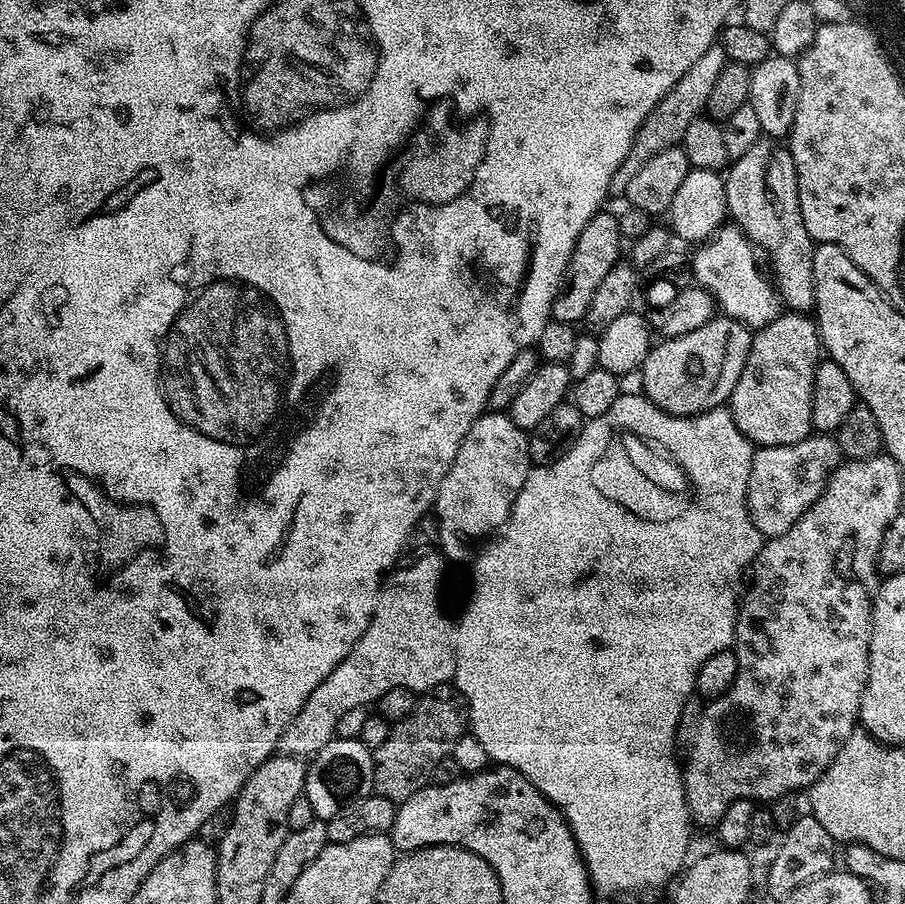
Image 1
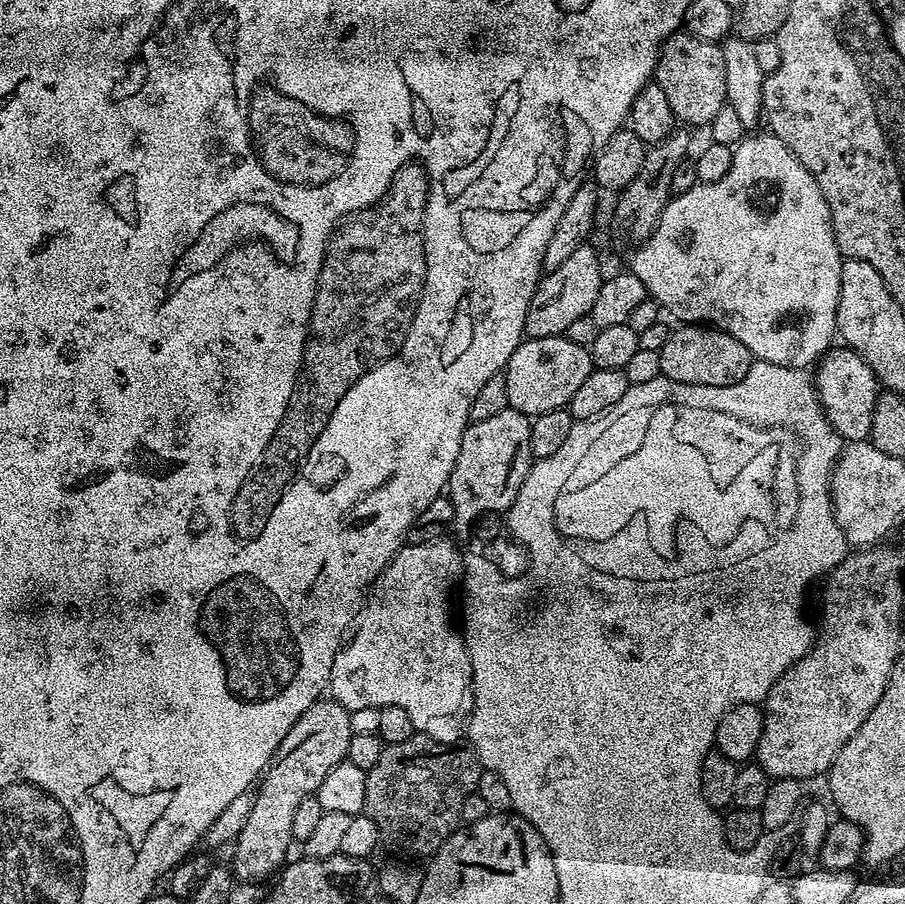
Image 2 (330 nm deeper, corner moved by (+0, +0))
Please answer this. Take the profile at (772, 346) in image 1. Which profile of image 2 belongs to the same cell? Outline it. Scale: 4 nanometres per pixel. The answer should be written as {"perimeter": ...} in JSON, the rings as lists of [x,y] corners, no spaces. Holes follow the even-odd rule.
{"perimeter":[[[847,346],[839,347],[828,348],[819,361],[820,369],[814,379],[815,399],[841,441],[864,442],[870,437],[870,422],[874,422],[874,406],[880,397],[882,385],[876,379],[874,370],[866,366],[866,362],[857,352]]]}

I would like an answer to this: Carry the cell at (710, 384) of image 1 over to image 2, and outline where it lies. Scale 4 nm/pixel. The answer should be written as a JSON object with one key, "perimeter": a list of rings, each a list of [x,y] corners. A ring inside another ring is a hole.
{"perimeter":[[[680,326],[677,332],[672,332],[664,340],[664,345],[659,345],[658,351],[661,358],[660,375],[670,378],[674,382],[693,384],[694,386],[730,386],[736,384],[750,370],[754,357],[738,338],[730,338],[730,334],[719,332],[711,326]]]}

